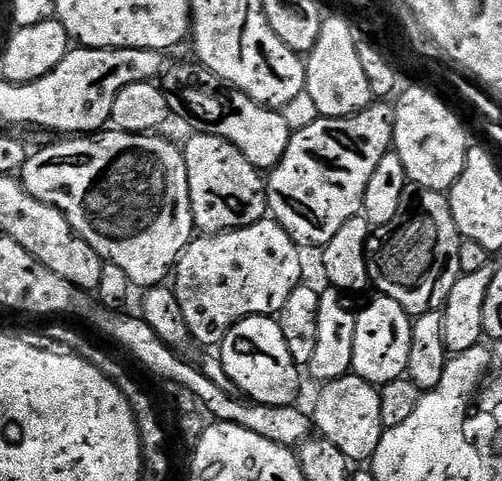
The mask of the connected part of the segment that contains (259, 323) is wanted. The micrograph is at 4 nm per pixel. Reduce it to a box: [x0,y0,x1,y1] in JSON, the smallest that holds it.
[218,316,301,406]

